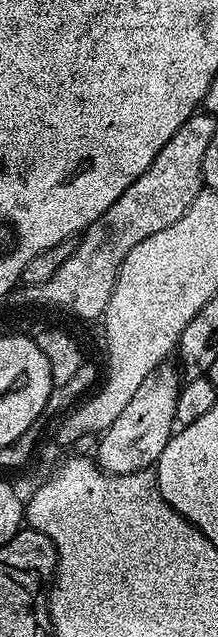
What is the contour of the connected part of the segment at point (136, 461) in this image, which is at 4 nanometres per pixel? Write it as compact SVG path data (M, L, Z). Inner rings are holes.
M164 363L140 383L136 395L124 411L120 411L120 419L112 423L105 433L98 437L96 460L107 473L135 473L141 469L150 469L164 451L164 447L176 432L176 399L180 388L180 373L173 364Z

